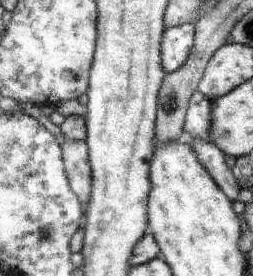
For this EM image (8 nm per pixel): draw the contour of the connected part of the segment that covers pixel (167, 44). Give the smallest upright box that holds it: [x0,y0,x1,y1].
[160,23,195,73]

